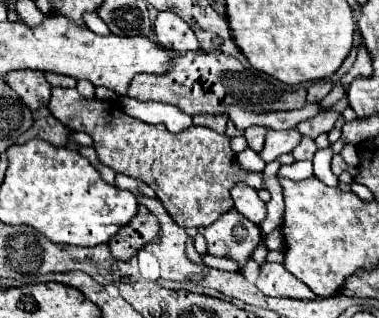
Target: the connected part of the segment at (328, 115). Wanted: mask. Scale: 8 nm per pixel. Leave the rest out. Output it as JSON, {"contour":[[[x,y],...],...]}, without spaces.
{"contour":[[[329,109],[329,111],[321,111],[321,113],[317,113],[313,119],[299,123],[297,129],[299,129],[301,135],[307,135],[307,137],[315,139],[317,135],[331,131],[333,125],[335,125],[335,121],[339,119],[339,115],[341,115],[341,113],[337,113],[337,111],[333,111],[333,109]]]}

